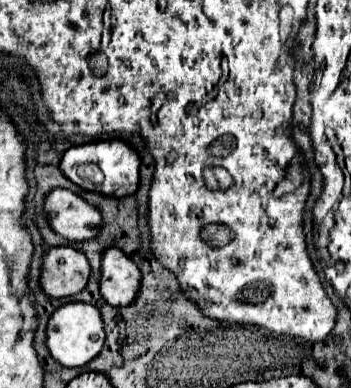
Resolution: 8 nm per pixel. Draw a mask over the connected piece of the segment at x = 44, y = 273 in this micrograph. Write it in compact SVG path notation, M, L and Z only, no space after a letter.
M71 246L49 248L43 254L39 286L51 298L73 296L85 288L89 272L89 262L79 250Z

